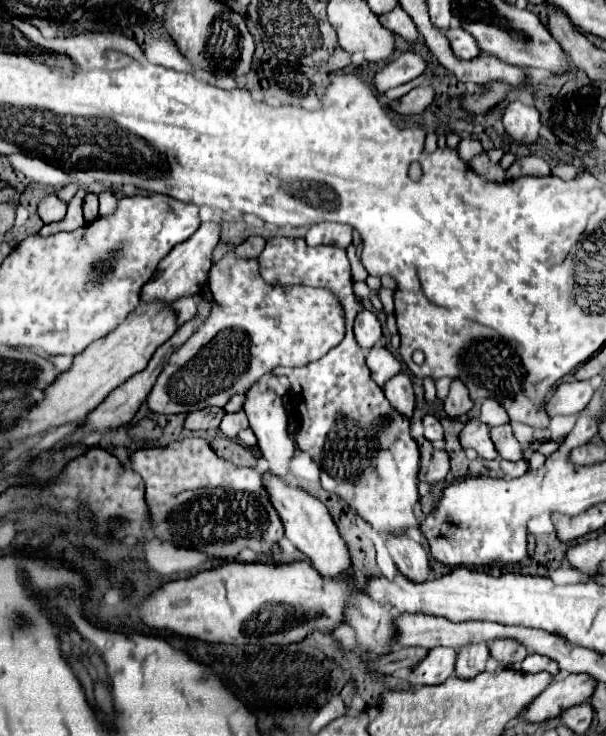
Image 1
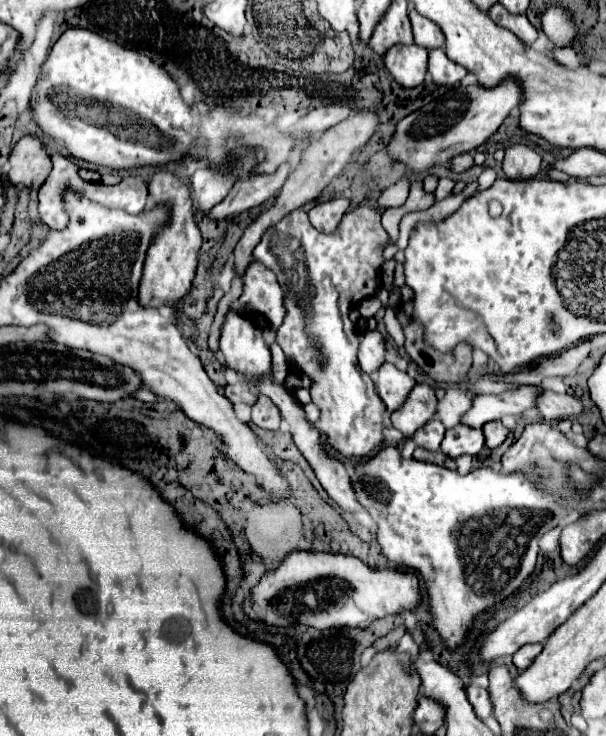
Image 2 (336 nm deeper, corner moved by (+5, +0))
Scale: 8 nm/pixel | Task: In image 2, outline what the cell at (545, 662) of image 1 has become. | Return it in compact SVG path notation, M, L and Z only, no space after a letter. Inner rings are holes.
M526 644L526 646L522 646L516 654L514 654L514 666L522 672L522 670L526 670L534 660L536 660L536 656L542 652L542 648L544 648L544 644Z

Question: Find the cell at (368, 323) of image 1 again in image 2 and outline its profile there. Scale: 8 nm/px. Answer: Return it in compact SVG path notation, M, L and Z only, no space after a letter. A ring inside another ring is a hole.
M378 330L368 332L358 348L358 364L362 372L374 374L384 364L384 354L386 354L386 348L384 348L382 334Z

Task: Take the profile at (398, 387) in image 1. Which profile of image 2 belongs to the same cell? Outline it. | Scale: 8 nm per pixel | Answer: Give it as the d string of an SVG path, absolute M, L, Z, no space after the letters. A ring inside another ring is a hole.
M416 384L408 400L392 412L392 426L410 438L420 426L424 426L436 414L436 394L428 384Z

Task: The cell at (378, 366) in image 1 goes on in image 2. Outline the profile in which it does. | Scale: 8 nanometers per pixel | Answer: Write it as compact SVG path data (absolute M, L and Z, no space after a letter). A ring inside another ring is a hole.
M388 362L380 366L376 392L386 404L388 412L394 412L396 408L400 408L414 386L416 386L416 380L408 372L400 372L394 364L388 364Z

